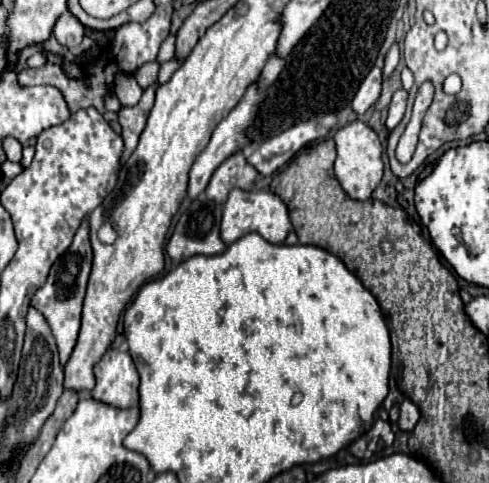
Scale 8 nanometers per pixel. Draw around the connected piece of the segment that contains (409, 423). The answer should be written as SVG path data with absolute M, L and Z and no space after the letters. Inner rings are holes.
M403 400L401 404L401 418L399 418L399 428L401 430L413 430L419 420L419 408L411 400Z

